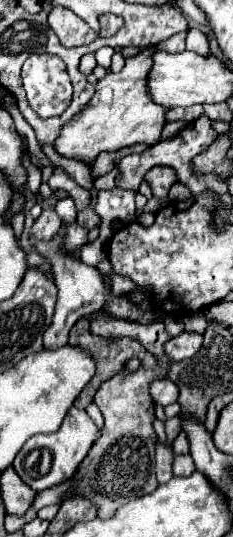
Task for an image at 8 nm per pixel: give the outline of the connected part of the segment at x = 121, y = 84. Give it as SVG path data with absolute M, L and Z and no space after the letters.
M155 46L143 48L139 54L125 58L125 68L121 72L109 72L97 82L91 102L61 128L61 134L53 146L59 154L89 164L103 150L121 150L137 142L151 146L159 140L161 128L167 124L165 114L169 108L153 104L153 98L149 96L147 76L149 68L153 66L153 52L157 52Z

